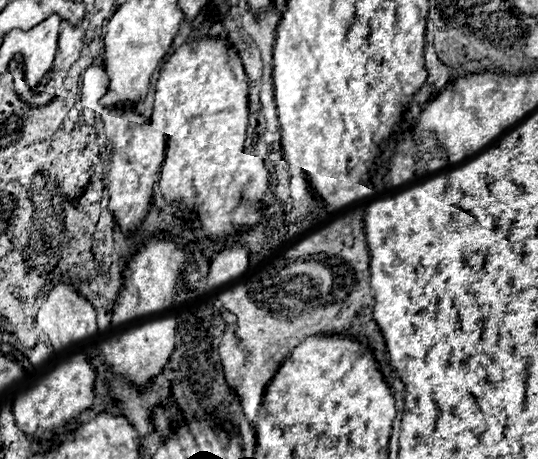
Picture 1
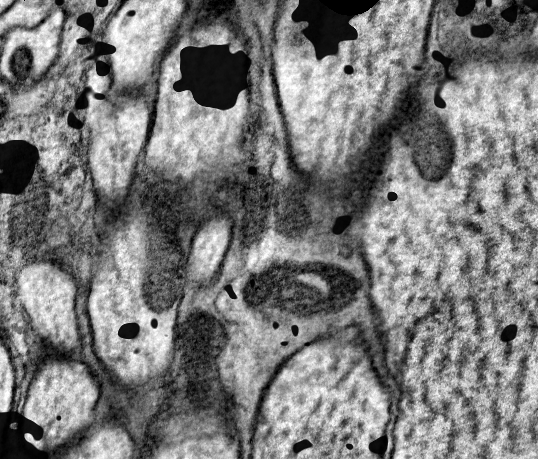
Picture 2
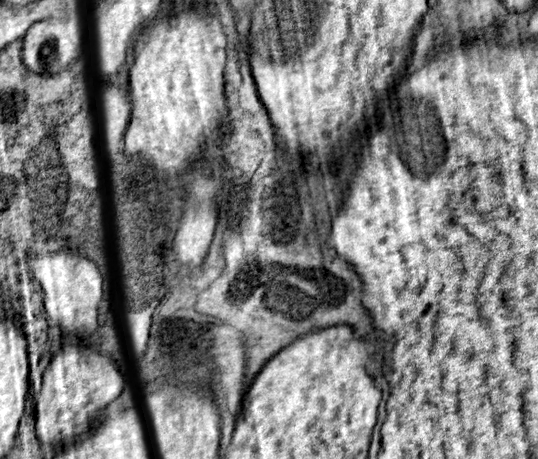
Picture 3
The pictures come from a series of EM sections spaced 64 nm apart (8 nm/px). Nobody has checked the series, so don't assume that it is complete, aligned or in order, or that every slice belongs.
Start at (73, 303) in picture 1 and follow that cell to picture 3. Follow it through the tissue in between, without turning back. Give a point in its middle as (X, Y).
(72, 283)

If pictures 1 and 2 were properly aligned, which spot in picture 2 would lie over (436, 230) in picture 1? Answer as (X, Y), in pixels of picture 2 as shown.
(436, 242)

